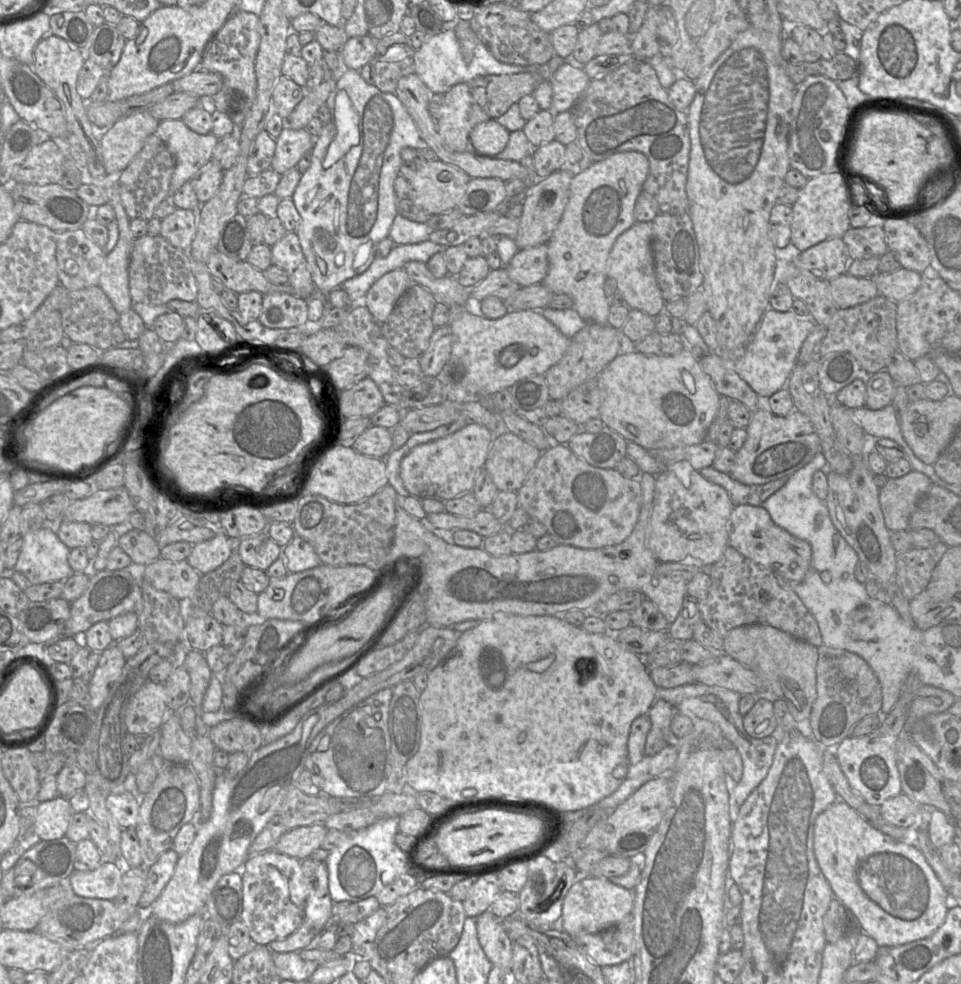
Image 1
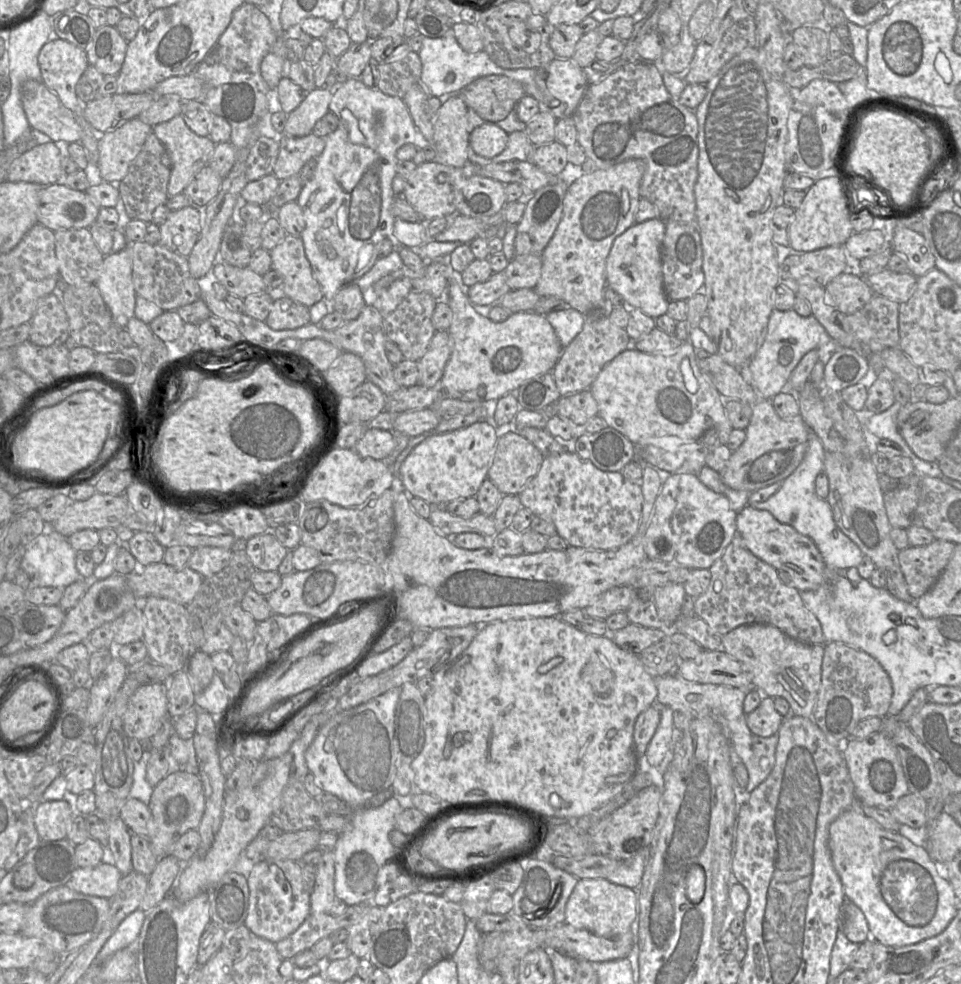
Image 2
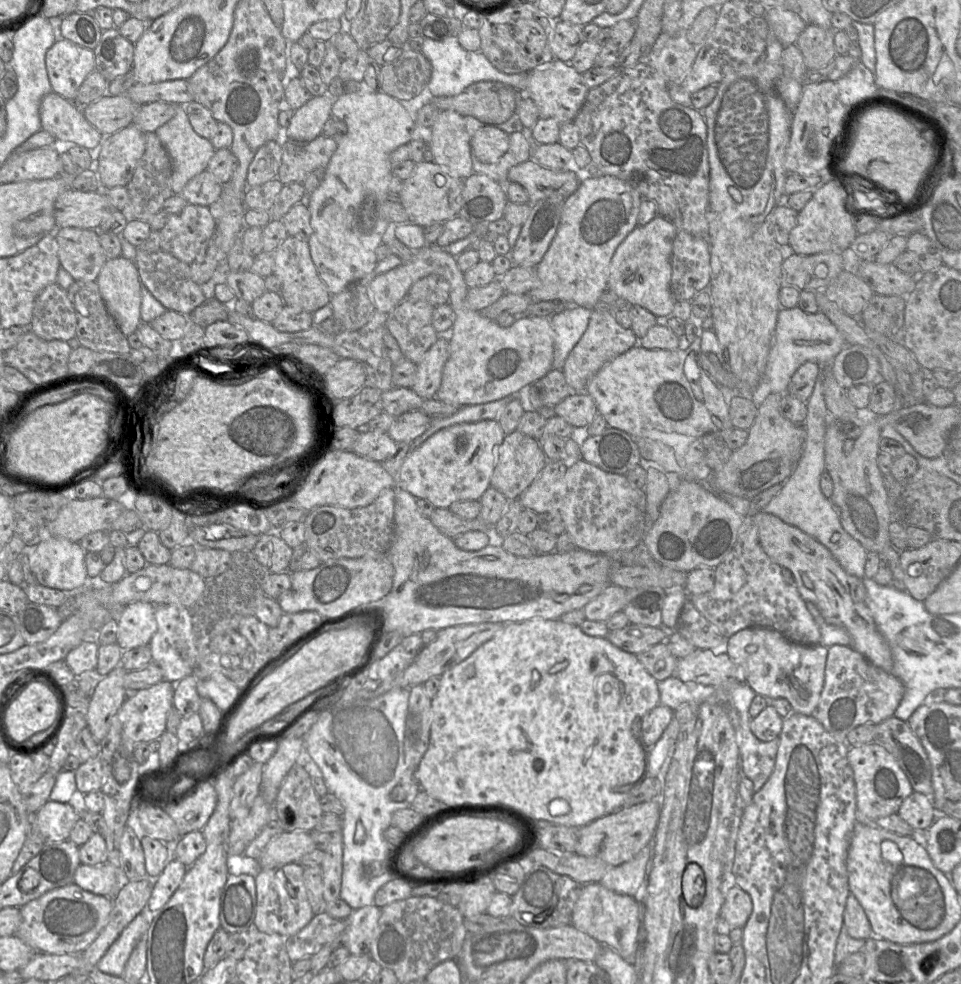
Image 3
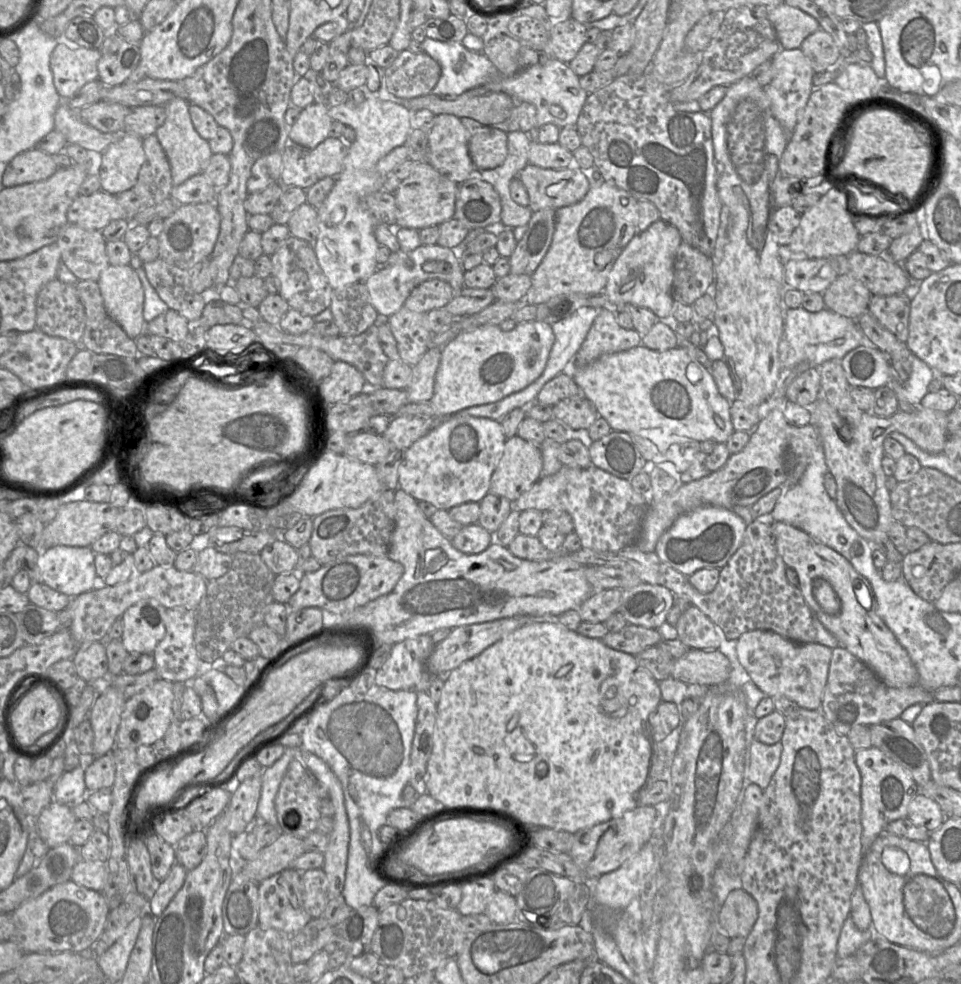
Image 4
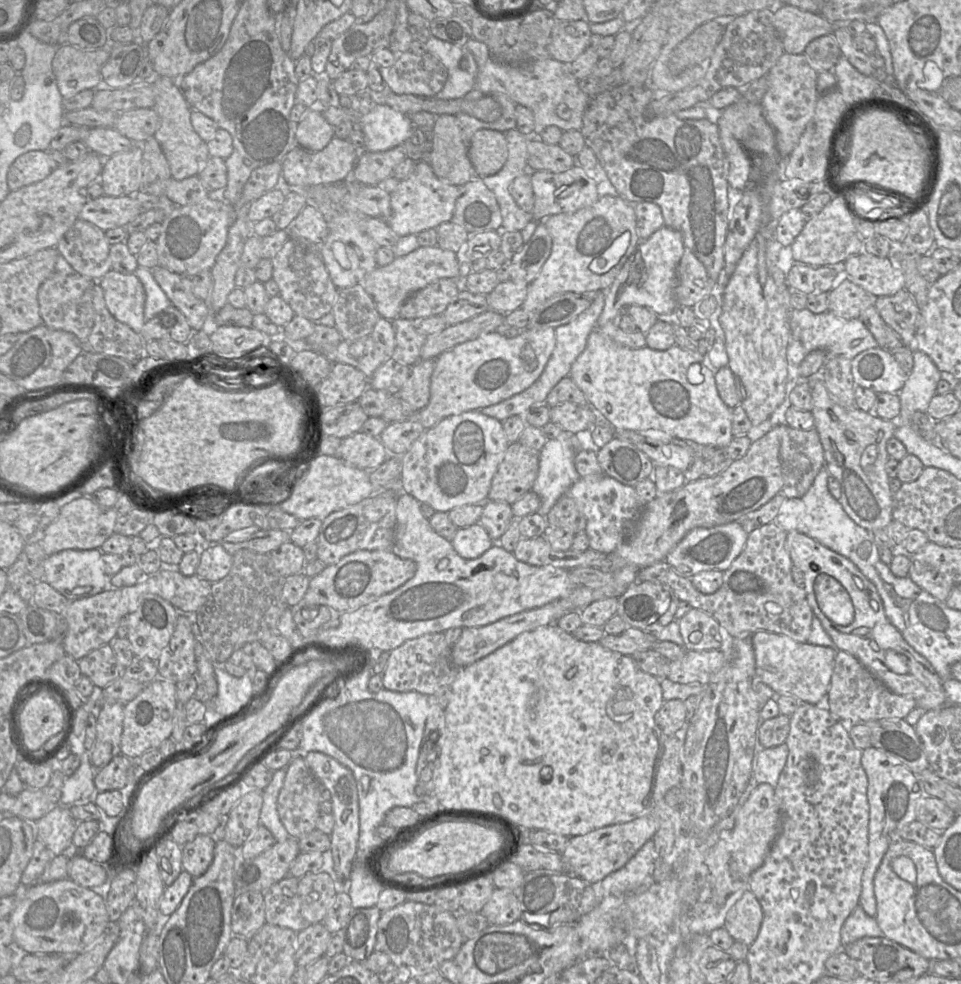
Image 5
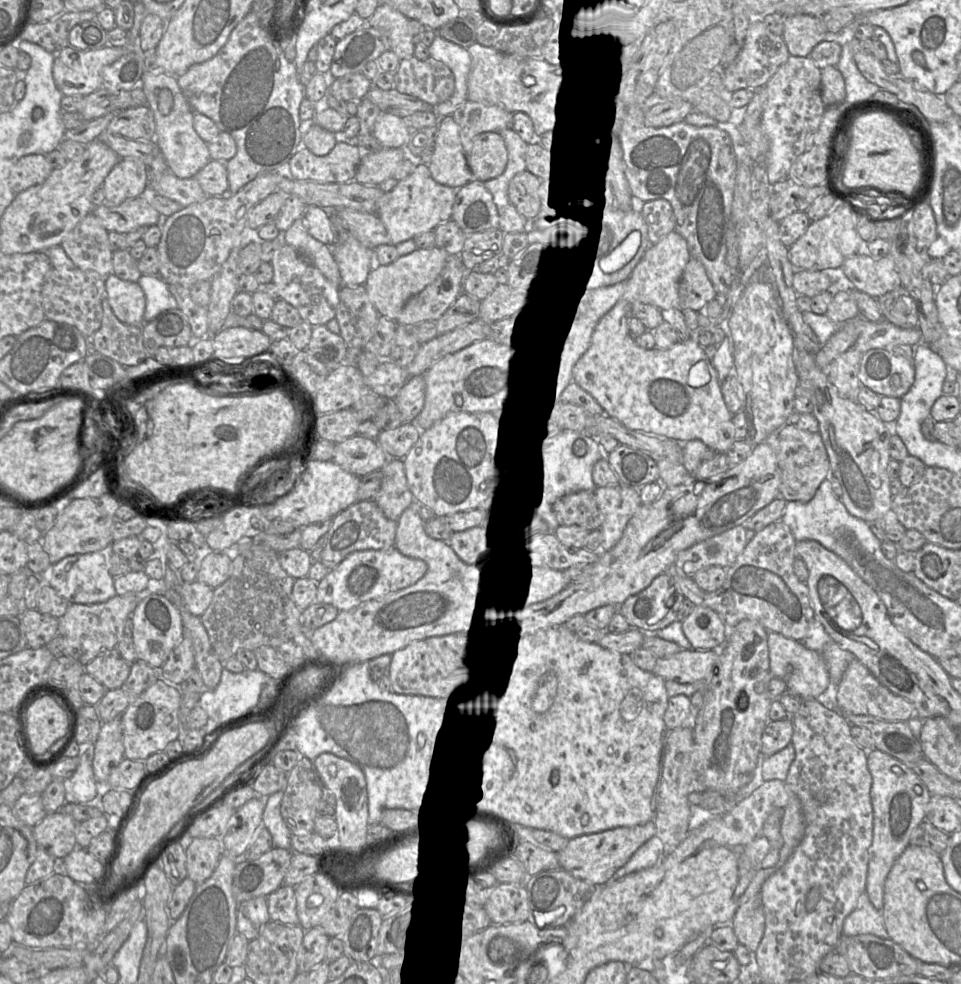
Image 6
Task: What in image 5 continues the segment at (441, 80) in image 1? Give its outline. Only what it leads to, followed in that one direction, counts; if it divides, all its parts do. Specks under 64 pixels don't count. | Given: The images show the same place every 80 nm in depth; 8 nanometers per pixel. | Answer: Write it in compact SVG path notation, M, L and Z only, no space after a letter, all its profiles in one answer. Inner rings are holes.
M432 35L425 45L426 51L437 56L448 71L447 81L435 97L457 99L474 89L477 63L465 46L454 45Z

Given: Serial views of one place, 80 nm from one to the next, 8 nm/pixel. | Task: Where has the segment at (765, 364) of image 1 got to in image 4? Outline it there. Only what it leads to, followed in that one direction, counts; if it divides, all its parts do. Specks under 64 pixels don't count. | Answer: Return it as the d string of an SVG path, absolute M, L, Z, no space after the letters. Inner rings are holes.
M802 307L786 309L783 338L789 343L789 351L788 357L782 362L782 369L793 369L802 362L819 367L829 360L841 360L859 346L875 347L856 320L838 315L827 308L819 312L809 312Z

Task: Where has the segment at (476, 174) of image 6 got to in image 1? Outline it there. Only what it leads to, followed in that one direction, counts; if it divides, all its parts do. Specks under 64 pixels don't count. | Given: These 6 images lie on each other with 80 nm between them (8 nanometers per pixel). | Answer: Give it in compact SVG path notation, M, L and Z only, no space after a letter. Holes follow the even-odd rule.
M494 119L477 124L470 132L470 149L481 156L497 156L508 144L510 131Z

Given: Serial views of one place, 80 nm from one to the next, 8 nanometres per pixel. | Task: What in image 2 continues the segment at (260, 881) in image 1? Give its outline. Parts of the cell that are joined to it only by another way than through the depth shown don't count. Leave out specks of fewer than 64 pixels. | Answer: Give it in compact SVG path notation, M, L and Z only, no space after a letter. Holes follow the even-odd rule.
M262 858L247 877L249 907L244 925L256 936L273 943L288 937L310 915L310 893L302 877L302 863Z

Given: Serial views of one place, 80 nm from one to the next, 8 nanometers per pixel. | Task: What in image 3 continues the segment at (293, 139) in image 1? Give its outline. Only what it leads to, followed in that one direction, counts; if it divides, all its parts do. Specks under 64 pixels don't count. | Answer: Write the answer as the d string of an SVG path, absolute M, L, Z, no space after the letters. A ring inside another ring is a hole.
M320 135L310 142L302 142L287 138L281 139L282 160L277 178L282 184L292 182L304 183L307 176L317 168L325 168L337 149L337 141L333 137Z

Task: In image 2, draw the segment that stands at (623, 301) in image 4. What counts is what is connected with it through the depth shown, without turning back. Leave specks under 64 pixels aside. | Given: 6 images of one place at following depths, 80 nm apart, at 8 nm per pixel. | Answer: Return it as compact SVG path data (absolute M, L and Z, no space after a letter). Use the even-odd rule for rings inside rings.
M656 218L634 223L613 242L606 260L607 284L620 294L631 309L640 309L653 319L667 313L670 300L663 285L661 244L666 221Z

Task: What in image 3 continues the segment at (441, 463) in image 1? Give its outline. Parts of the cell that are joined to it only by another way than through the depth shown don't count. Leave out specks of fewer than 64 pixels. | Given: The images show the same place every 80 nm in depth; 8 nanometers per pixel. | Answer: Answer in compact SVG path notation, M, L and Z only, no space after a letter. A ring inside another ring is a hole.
M497 420L463 423L442 429L408 454L399 470L397 484L415 498L429 501L435 508L479 500L490 487L498 449L504 437Z

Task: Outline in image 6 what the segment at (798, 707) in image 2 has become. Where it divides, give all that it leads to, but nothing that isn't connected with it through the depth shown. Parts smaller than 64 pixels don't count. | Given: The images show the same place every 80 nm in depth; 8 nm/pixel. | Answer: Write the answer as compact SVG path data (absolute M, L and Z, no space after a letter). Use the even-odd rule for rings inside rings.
M777 632L768 633L770 672L773 677L783 680L787 691L794 692L803 698L816 699L829 687L830 678L826 663L820 652L809 649L797 641Z

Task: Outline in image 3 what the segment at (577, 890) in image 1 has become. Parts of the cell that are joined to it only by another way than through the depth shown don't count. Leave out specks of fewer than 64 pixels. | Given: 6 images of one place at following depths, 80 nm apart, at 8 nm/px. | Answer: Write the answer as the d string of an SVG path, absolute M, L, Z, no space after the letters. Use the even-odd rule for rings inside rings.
M588 883L581 887L573 907L571 924L587 933L604 947L613 949L630 964L635 963L640 927L639 903L635 897L619 894L600 883Z

